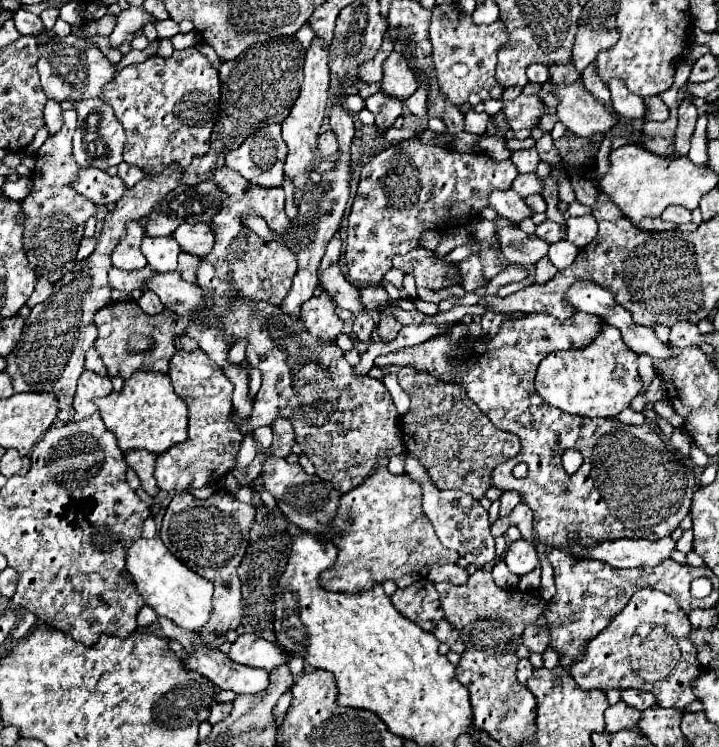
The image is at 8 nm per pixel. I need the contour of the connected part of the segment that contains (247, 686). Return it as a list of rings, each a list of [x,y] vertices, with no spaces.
[[[198,647],[184,661],[184,667],[198,671],[220,689],[230,689],[234,693],[260,693],[268,687],[268,671],[232,663],[222,651],[208,651]]]

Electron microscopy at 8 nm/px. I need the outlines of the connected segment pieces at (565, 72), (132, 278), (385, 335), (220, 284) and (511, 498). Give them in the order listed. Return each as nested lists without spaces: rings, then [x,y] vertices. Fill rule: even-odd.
[[[572,63],[552,65],[552,67],[548,67],[548,69],[550,69],[550,81],[552,81],[552,83],[572,83],[572,81],[580,79],[578,73],[574,71]]]
[[[112,267],[110,271],[110,287],[120,289],[120,291],[134,291],[134,289],[144,289],[144,283],[154,275],[156,271],[152,267],[144,267],[140,271],[122,271]]]
[[[382,313],[380,315],[380,323],[378,323],[378,333],[384,341],[390,341],[396,337],[396,333],[402,329],[402,325],[392,317],[392,315],[386,315]]]
[[[222,167],[216,171],[214,183],[218,187],[222,187],[224,191],[228,191],[228,199],[222,203],[220,213],[212,219],[212,231],[216,235],[216,243],[214,243],[214,249],[202,259],[198,273],[196,273],[198,275],[196,283],[202,289],[206,289],[208,293],[212,293],[214,305],[228,305],[228,302],[221,302],[221,293],[214,295],[214,290],[219,292],[221,289],[224,297],[240,295],[240,297],[264,299],[268,303],[280,305],[282,299],[286,297],[286,293],[290,291],[292,277],[298,267],[296,257],[284,243],[264,241],[262,237],[258,237],[252,229],[248,229],[242,223],[242,215],[252,211],[252,213],[264,217],[268,227],[274,229],[276,233],[284,231],[288,227],[288,217],[284,213],[284,191],[280,187],[264,189],[264,187],[250,185],[240,173],[236,173],[228,167]]]
[[[508,491],[508,493],[502,493],[500,497],[500,513],[498,517],[508,517],[512,513],[512,509],[520,503],[520,495],[516,491]]]

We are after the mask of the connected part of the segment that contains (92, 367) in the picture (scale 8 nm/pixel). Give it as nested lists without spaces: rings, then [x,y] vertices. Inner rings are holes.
[[[90,349],[90,351],[86,353],[86,369],[88,369],[88,371],[94,371],[94,373],[98,373],[98,375],[108,375],[108,371],[106,371],[100,355],[98,355],[94,349]]]

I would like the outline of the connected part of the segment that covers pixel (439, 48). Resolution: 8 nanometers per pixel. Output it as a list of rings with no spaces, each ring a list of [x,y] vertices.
[[[436,5],[432,9],[430,21],[430,43],[432,43],[432,63],[438,79],[440,93],[450,99],[454,105],[464,105],[470,93],[480,89],[490,89],[496,75],[496,53],[506,43],[506,27],[498,19],[488,27],[478,27],[472,23],[472,17],[464,15],[456,5]]]

